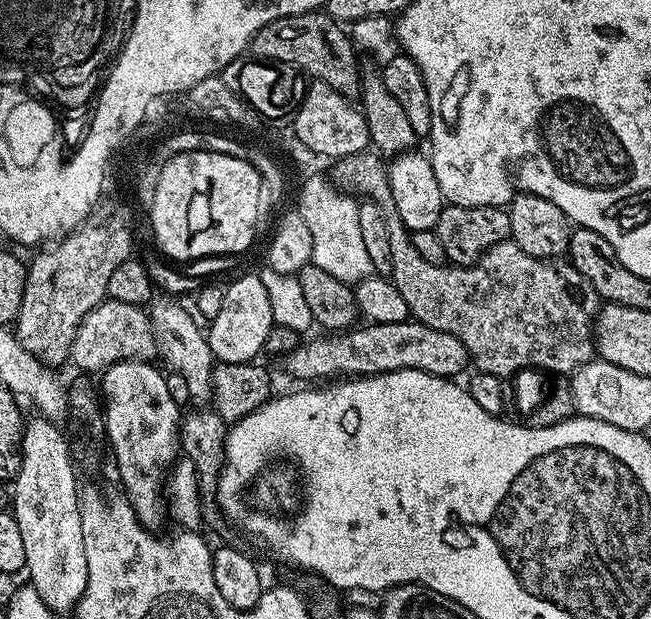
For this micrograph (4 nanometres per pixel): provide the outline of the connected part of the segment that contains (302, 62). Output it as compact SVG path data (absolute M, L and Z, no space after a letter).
M324 10L297 16L279 16L277 20L258 30L250 45L250 52L252 56L265 56L267 60L294 64L312 80L326 82L326 86L334 86L334 90L352 98L362 87L362 71L356 65L358 52L352 36L340 28L343 27Z

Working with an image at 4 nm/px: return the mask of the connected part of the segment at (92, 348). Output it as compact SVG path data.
M106 298L98 307L95 307L89 314L86 314L86 318L79 324L79 328L75 334L75 340L71 346L69 359L73 365L76 364L80 368L78 369L79 371L88 374L93 374L92 372L100 374L110 365L117 364L119 361L151 361L156 355L155 338L143 309L136 304L118 302L117 300L109 300Z

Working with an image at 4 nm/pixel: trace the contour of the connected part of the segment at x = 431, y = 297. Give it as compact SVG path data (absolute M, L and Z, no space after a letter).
M395 214L388 216L388 229L392 267L390 281L405 299L411 319L434 330L457 336L462 346L466 346L471 363L476 364L479 371L501 378L515 377L524 368L538 368L548 374L571 374L593 359L594 317L602 301L590 282L578 274L571 262L560 262L564 264L555 268L555 263L526 254L526 250L512 243L511 239L506 239L483 252L479 260L467 269L467 284L460 273L463 271L453 270L444 264L426 262L426 258L414 250L412 233Z

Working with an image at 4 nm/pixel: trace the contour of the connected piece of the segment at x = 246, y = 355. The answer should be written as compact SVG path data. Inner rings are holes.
M259 275L240 276L232 285L224 288L222 310L218 318L207 325L206 335L214 356L221 364L247 364L255 361L256 355L264 352L266 334L274 327L270 297Z

